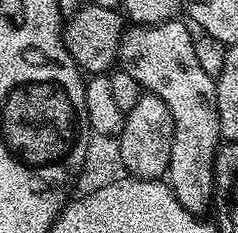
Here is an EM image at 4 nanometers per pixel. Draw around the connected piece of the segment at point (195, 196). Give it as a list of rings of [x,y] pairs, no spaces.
[[[175,18],[159,24],[136,24],[127,27],[122,33],[122,41],[118,47],[117,63],[120,65],[121,71],[132,74],[132,78],[136,78],[136,82],[140,82],[143,90],[156,94],[156,98],[160,98],[164,101],[164,106],[168,106],[174,119],[168,183],[180,204],[184,206],[184,210],[201,217],[203,214],[209,213],[212,208],[214,159],[220,147],[222,131],[216,106],[215,77],[204,74],[194,49],[195,33],[190,33],[180,21],[181,19]]]

